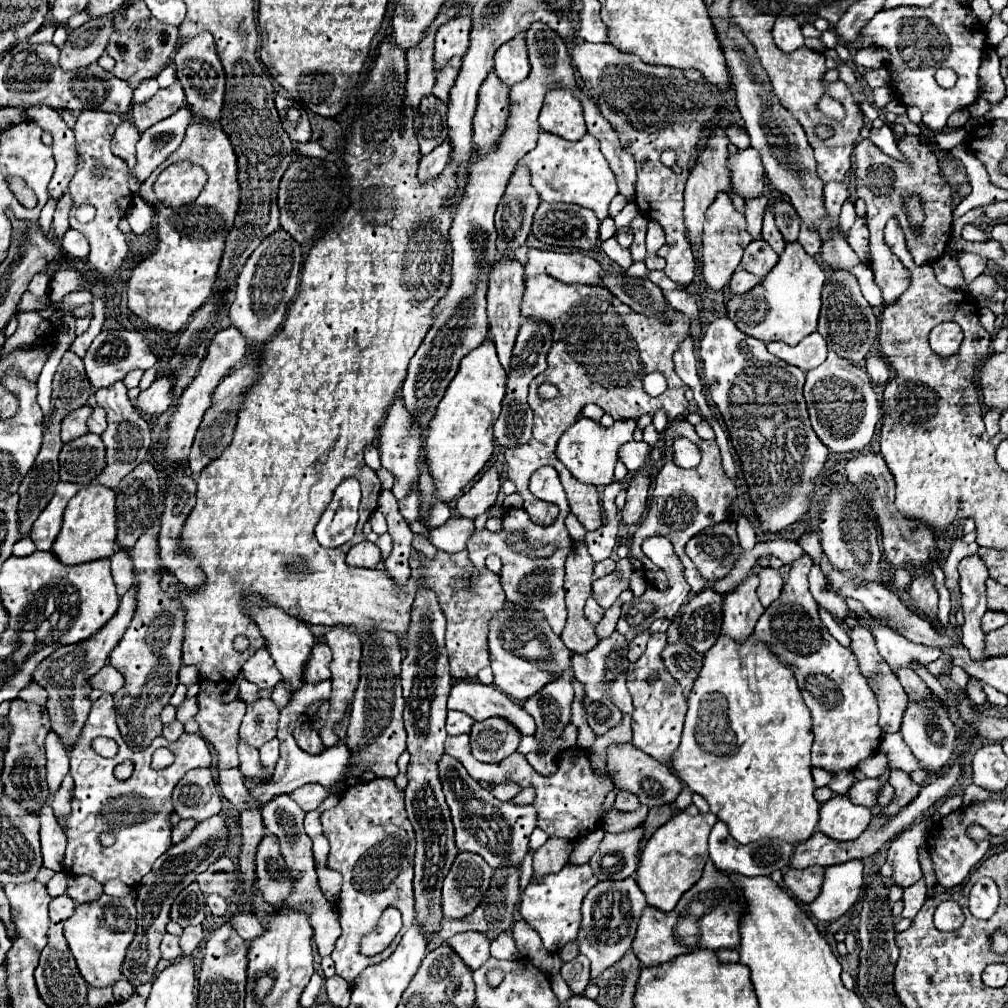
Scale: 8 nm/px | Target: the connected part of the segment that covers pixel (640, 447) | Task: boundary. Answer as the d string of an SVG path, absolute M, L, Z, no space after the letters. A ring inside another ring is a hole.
M633 440L633 442L627 442L619 448L619 458L625 462L629 472L635 472L649 460L649 452L651 452L651 446L647 442Z

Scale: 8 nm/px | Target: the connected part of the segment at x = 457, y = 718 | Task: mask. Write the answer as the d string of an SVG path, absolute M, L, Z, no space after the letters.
M449 710L449 714L447 714L447 732L449 734L467 734L467 732L471 732L473 722L475 720L471 720L471 716L467 716L465 712Z

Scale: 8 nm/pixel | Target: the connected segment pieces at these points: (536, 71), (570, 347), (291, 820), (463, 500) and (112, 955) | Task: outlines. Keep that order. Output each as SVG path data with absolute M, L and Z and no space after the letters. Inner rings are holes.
M535 22L525 32L525 36L527 36L531 72L523 82L511 88L511 98L509 98L511 116L507 122L507 132L501 136L497 150L489 156L473 154L469 168L469 182L463 200L455 208L453 224L449 230L451 246L453 246L451 284L445 296L433 308L433 326L429 328L423 344L411 358L409 374L401 388L403 404L423 432L427 432L429 422L435 416L437 404L441 402L449 382L455 378L461 358L469 354L473 348L481 346L487 336L489 322L485 312L485 296L487 296L489 272L495 264L495 254L497 254L495 250L497 232L493 226L493 216L509 182L509 176L515 170L515 164L521 160L523 154L533 150L537 144L537 134L539 134L537 118L543 106L545 92L561 86L569 86L569 88L575 86L571 56L559 34L547 28L547 24L543 22Z
M547 274L529 276L525 278L525 284L527 292L523 296L521 314L549 322L553 326L555 342L547 356L548 369L535 377L529 385L528 403L535 414L533 440L505 452L505 460L509 466L507 478L517 486L517 492L523 496L523 508L529 512L531 520L541 522L541 512L545 510L545 506L543 502L539 502L539 508L533 504L533 500L537 498L529 492L529 478L539 466L553 466L559 472L571 512L587 530L597 530L603 524L597 488L575 480L567 472L567 468L563 468L563 464L557 460L555 446L559 442L559 436L571 424L575 424L585 404L601 406L615 420L637 420L643 414L653 416L657 410L663 410L669 422L683 418L689 408L689 402L685 400L685 392L689 386L677 376L673 354L687 338L689 322L677 310L673 326L667 326L657 318L651 320L643 314L633 312L627 304L621 304L621 300L607 292L607 288L603 286L563 284ZM655 370L661 372L667 380L667 390L657 398L649 396L643 390L643 378ZM544 382L551 382L559 388L557 398L541 400L537 396L537 386Z
M283 794L283 796L271 798L265 804L265 808L261 810L261 814L263 814L263 822L265 822L267 830L279 838L281 854L283 854L283 858L287 862L287 870L291 870L291 878L295 880L295 890L287 898L287 906L307 914L311 926L315 928L315 932L313 932L315 936L313 938L315 938L317 952L321 956L329 956L333 952L335 940L341 936L341 928L339 928L339 922L337 922L335 906L323 896L321 888L319 888L319 882L317 882L315 860L313 860L313 852L311 852L311 838L303 830L303 816L305 816L305 812L295 804L295 800L289 794Z
M491 466L487 472L483 472L483 476L473 484L469 492L457 498L457 504L455 504L457 514L471 520L475 520L481 514L487 514L495 506L499 486L501 486L501 480L499 480L497 468Z
M103 894L99 900L89 904L79 904L75 908L75 914L65 922L65 938L75 956L77 968L89 986L93 988L113 986L123 976L121 966L127 954L127 948L135 938L135 926L137 926L137 920L135 920L133 898L127 898L125 902Z

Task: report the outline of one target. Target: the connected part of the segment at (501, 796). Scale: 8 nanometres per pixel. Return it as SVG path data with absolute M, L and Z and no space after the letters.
M497 784L493 786L489 792L497 798L497 800L511 800L515 796L515 792L519 792L521 788L515 784Z

